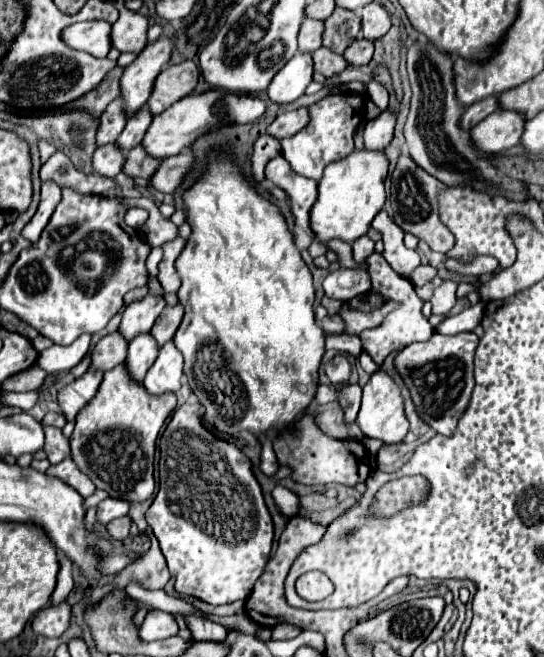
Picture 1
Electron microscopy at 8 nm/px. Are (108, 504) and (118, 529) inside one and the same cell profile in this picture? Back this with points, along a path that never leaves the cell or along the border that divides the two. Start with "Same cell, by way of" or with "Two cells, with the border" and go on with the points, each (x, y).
Two cells, with the border (106, 525), (109, 524), (109, 522), (116, 520), (117, 518), (122, 518), (128, 515)

